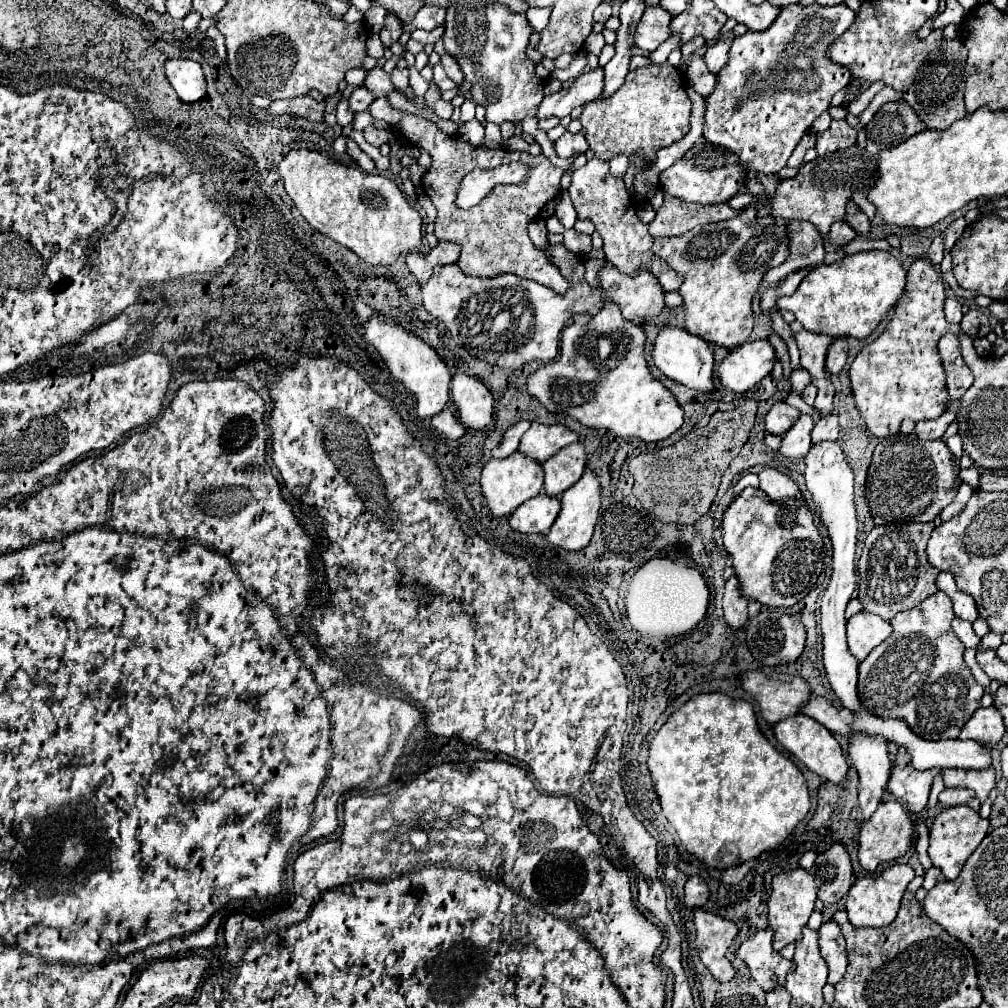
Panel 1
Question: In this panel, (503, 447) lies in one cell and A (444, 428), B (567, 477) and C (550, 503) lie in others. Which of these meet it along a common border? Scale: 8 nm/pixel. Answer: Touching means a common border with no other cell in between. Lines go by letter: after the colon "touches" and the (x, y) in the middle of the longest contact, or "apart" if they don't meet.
A: apart
B: apart
C: apart

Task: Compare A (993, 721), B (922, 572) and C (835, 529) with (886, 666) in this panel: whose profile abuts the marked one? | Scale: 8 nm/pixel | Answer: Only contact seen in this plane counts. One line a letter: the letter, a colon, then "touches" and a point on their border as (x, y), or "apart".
A: touches (967, 720)
B: touches (914, 606)
C: touches (856, 686)

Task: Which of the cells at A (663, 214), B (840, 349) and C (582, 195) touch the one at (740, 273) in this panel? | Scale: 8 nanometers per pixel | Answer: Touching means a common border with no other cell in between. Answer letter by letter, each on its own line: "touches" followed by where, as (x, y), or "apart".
A: touches (697, 226)
B: apart
C: touches (667, 264)

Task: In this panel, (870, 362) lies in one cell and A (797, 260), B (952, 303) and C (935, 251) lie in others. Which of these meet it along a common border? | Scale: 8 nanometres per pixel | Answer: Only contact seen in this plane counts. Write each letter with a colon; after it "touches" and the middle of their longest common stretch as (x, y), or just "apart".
A: apart
B: touches (944, 314)
C: touches (931, 262)

